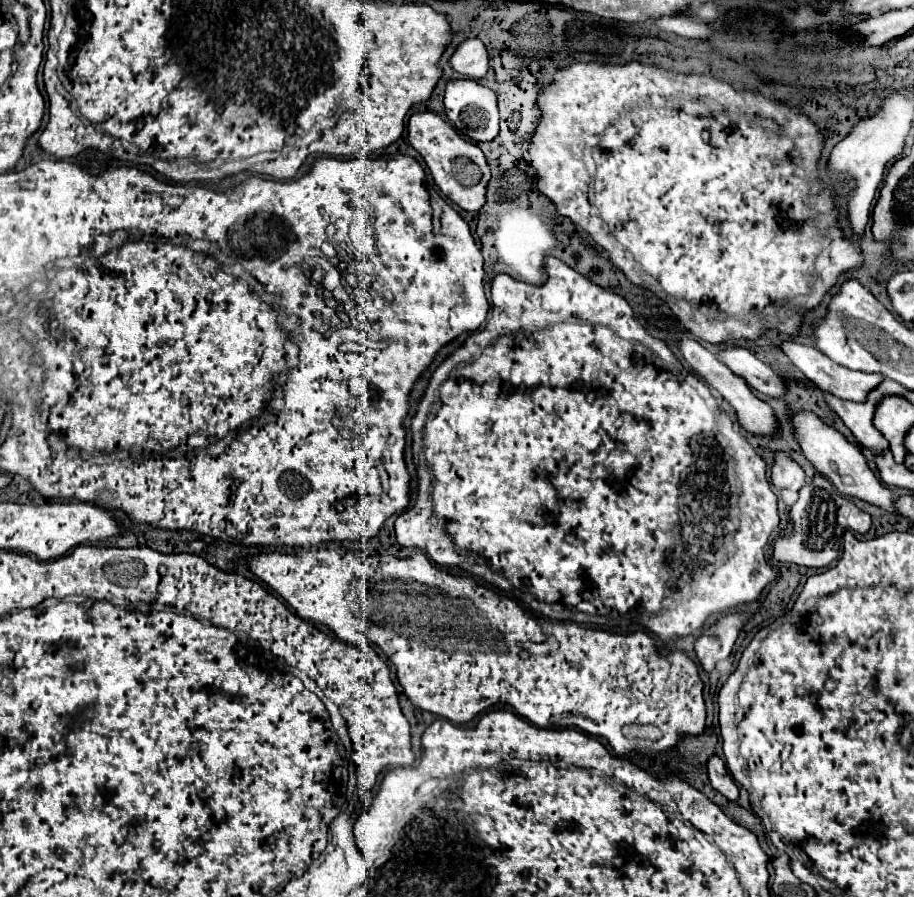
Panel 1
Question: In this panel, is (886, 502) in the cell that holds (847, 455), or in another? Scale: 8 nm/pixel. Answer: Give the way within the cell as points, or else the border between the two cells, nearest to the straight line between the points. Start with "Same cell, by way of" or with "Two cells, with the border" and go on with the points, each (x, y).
Same cell, by way of (876, 495)

